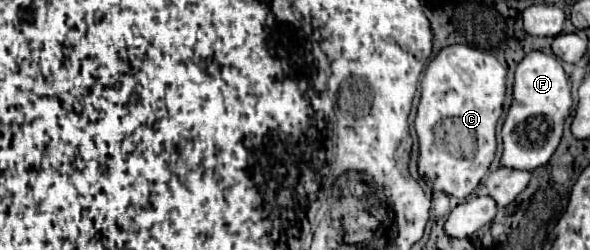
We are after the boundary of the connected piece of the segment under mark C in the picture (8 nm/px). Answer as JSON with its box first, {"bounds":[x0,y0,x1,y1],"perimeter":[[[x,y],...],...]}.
{"bounds":[415,45,505,199],"perimeter":[[[447,45],[429,63],[421,81],[421,101],[415,117],[415,131],[419,141],[419,175],[433,187],[433,191],[443,191],[447,195],[465,199],[479,185],[489,169],[495,155],[495,127],[501,115],[501,105],[505,99],[505,67],[483,49],[469,45]]]}

